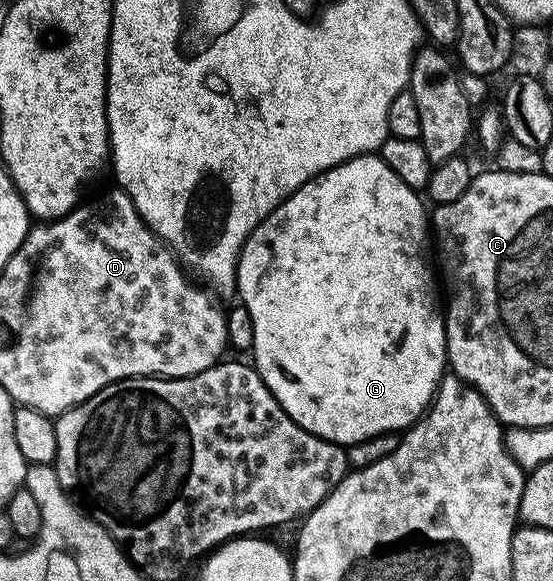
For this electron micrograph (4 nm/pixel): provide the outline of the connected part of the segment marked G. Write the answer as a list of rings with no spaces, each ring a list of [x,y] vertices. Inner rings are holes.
[[[360,155],[351,157],[348,161],[342,161],[339,165],[333,166],[332,169],[325,170],[324,173],[318,173],[311,181],[306,181],[296,193],[291,193],[280,205],[275,208],[268,217],[263,220],[260,225],[250,233],[247,241],[243,244],[242,251],[239,252],[239,267],[237,270],[237,294],[238,300],[249,311],[249,315],[253,319],[253,354],[255,353],[254,368],[259,370],[261,379],[269,387],[269,391],[277,399],[277,403],[281,403],[281,407],[294,419],[294,421],[305,431],[309,431],[313,435],[317,435],[321,439],[331,441],[335,445],[348,446],[358,441],[369,439],[373,435],[381,435],[382,433],[399,433],[406,431],[427,412],[438,389],[440,381],[445,376],[445,370],[448,368],[447,363],[447,326],[445,317],[441,309],[441,301],[435,298],[435,273],[431,270],[431,261],[427,258],[427,237],[429,241],[429,213],[423,210],[424,198],[420,196],[416,190],[408,187],[405,183],[401,183],[401,179],[397,179],[397,175],[393,173],[390,167],[383,162],[382,156],[379,155]]]

